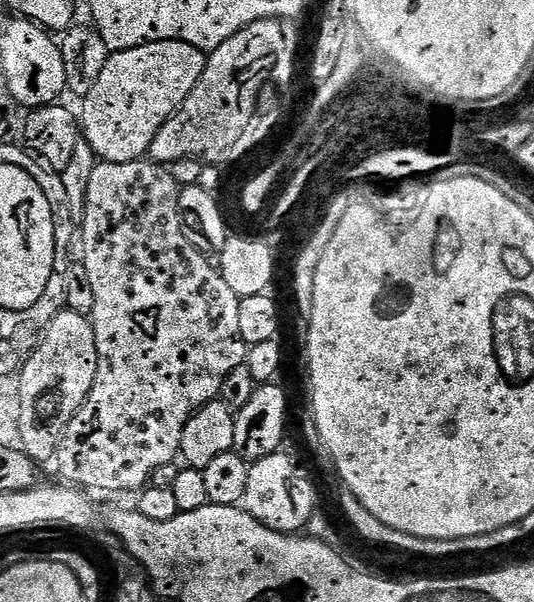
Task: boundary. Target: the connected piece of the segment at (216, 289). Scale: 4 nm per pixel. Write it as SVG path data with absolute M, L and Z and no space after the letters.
M139 160L137 162L103 162L99 161L98 167L92 172L92 180L88 184L88 196L86 197L86 215L80 220L80 246L86 249L86 259L84 265L88 272L88 280L92 280L92 296L94 303L92 304L92 312L88 316L90 321L94 323L94 335L96 336L96 352L98 353L98 367L96 368L96 380L92 384L92 392L84 400L84 404L76 412L76 416L68 424L68 428L64 432L64 436L58 445L56 455L56 463L58 462L58 470L62 473L61 481L71 486L77 486L87 492L95 492L94 490L134 490L138 492L149 483L150 477L156 468L162 464L168 464L175 461L179 457L182 448L182 437L184 436L184 428L188 424L188 420L202 406L208 405L209 402L215 401L221 395L222 385L228 376L228 372L232 372L234 368L243 366L248 353L248 347L244 336L240 336L240 304L242 299L238 297L236 292L232 292L232 287L228 285L228 280L224 280L221 269L217 265L214 266L209 262L207 255L196 248L196 244L192 244L190 233L186 231L186 225L182 222L182 213L180 212L180 200L178 199L180 187L177 180L170 174L169 169L165 165L159 164L153 160Z

